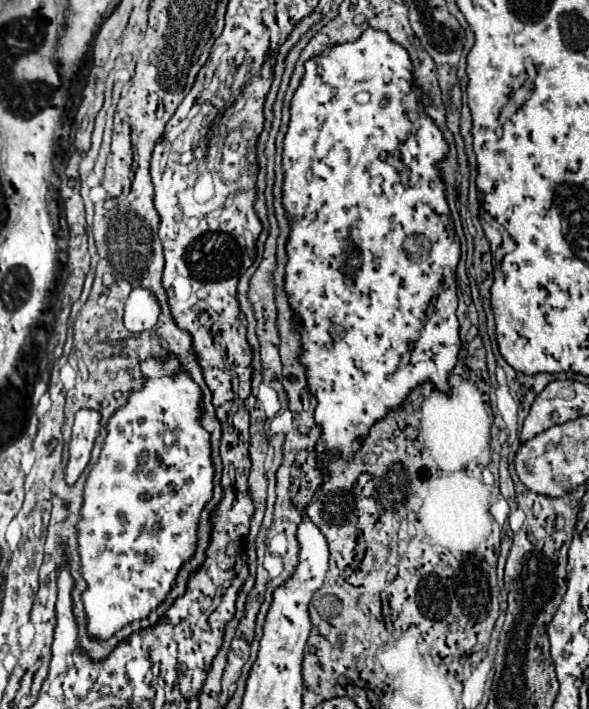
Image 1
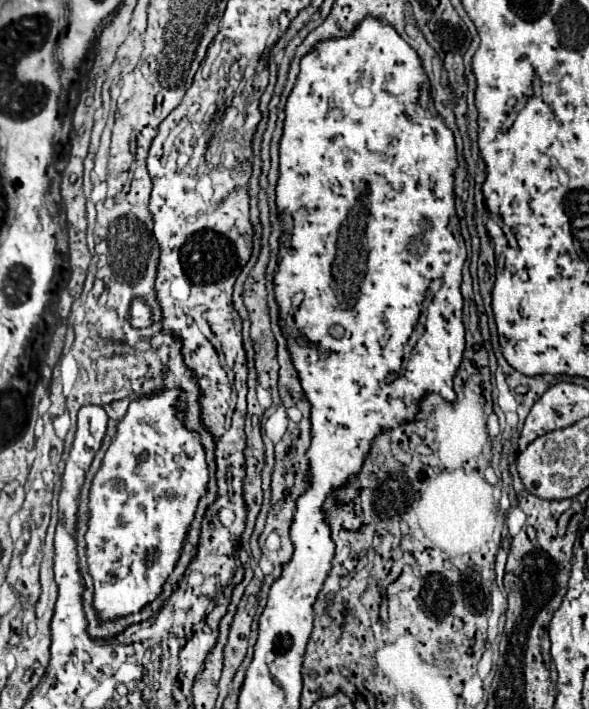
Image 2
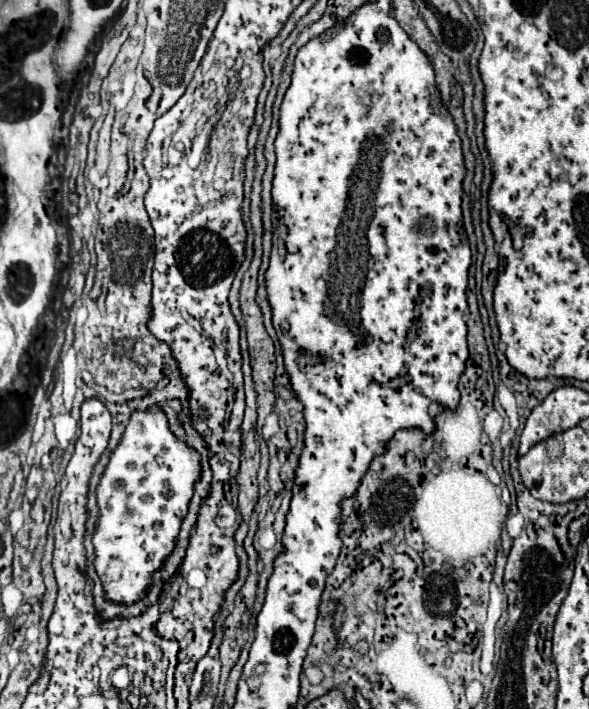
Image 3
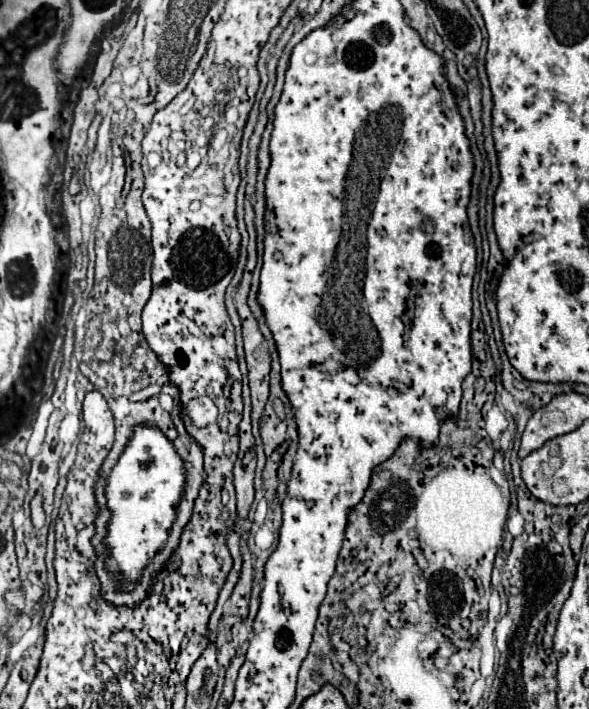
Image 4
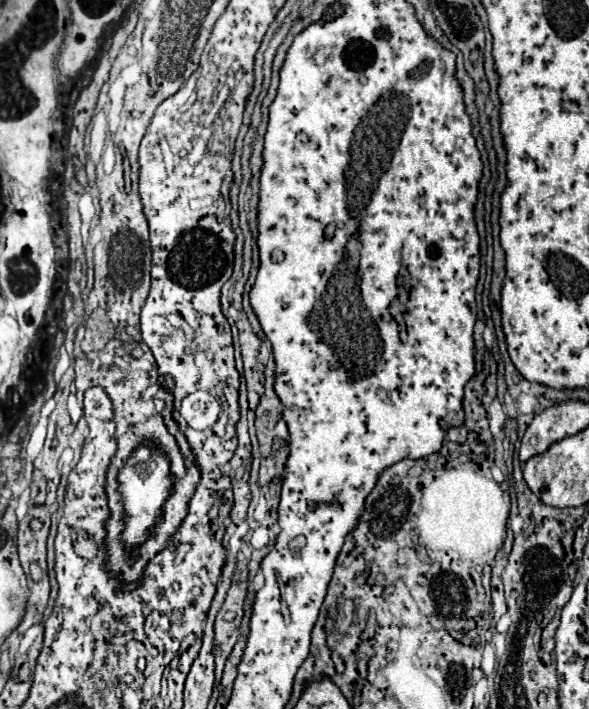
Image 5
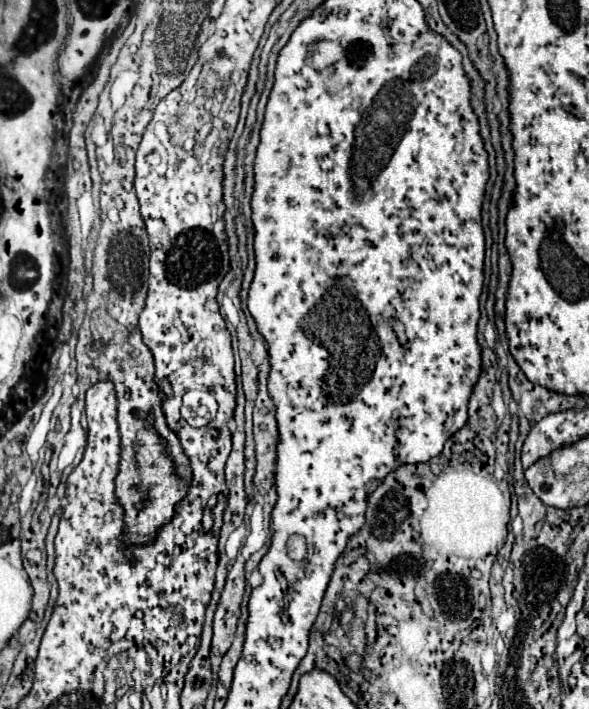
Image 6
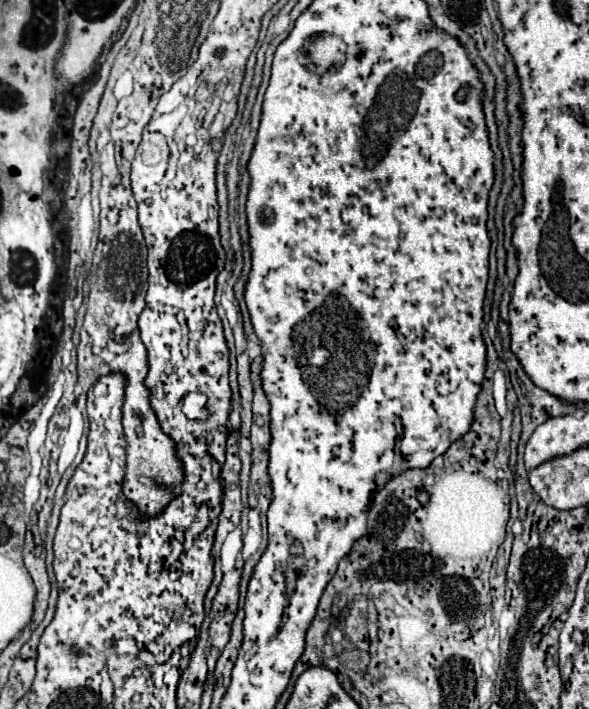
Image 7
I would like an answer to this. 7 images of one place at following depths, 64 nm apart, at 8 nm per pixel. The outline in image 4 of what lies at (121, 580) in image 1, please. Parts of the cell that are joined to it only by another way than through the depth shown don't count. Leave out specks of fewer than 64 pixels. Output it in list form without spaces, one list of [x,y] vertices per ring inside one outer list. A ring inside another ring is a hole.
[[[136,426],[134,436],[114,466],[106,488],[108,508],[112,510],[106,538],[106,544],[110,548],[106,570],[118,572],[120,580],[128,580],[118,584],[120,590],[132,590],[142,568],[164,546],[168,530],[176,516],[176,504],[184,492],[184,482],[184,462],[172,448],[170,440],[158,428]]]

